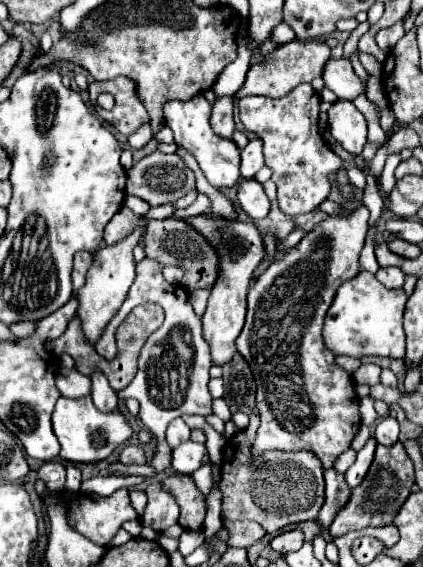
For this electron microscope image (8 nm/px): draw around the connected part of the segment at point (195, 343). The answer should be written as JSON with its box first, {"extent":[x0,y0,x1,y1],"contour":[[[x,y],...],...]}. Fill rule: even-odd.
{"extent":[94,258,213,474],"contour":[[[143,258],[137,264],[137,276],[135,282],[123,302],[123,306],[119,308],[119,312],[113,316],[113,322],[109,322],[105,326],[105,330],[101,332],[101,336],[97,338],[94,348],[98,354],[107,360],[112,360],[117,354],[115,344],[115,324],[121,324],[125,320],[125,316],[137,306],[137,304],[145,304],[145,302],[153,302],[159,304],[165,310],[165,320],[161,324],[159,330],[155,330],[145,346],[141,348],[139,354],[139,370],[135,380],[117,392],[119,398],[135,398],[139,402],[139,420],[141,424],[153,434],[155,438],[155,452],[151,456],[149,466],[157,472],[163,474],[167,472],[167,468],[171,465],[172,450],[165,442],[165,428],[167,424],[183,414],[199,414],[199,416],[209,416],[213,414],[211,410],[211,394],[207,390],[207,382],[209,382],[209,368],[213,364],[211,360],[211,350],[209,344],[203,338],[203,330],[201,330],[201,318],[197,318],[197,314],[193,312],[193,308],[189,306],[187,300],[187,292],[179,286],[179,284],[169,284],[163,274],[161,274],[161,266],[149,258]],[[179,328],[179,340],[167,340],[167,336]]]}

